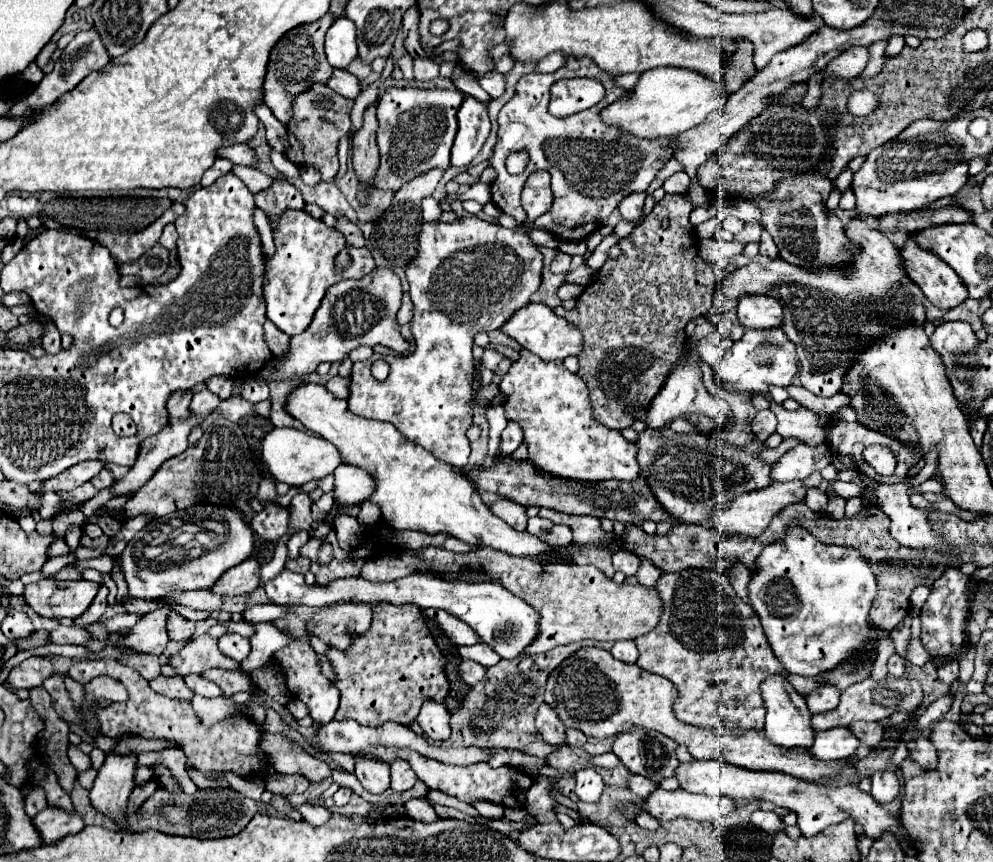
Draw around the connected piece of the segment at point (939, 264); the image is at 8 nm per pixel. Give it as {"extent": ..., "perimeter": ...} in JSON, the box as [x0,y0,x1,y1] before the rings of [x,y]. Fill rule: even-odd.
{"extent":[900,240,968,310],"perimeter":[[[908,240],[900,252],[908,276],[922,288],[922,292],[934,306],[950,310],[968,298],[964,282],[932,252],[922,250],[912,240]]]}

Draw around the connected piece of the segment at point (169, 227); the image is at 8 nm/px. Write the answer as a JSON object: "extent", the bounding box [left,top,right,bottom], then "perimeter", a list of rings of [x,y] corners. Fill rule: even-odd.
{"extent":[160,224,176,250],"perimeter":[[[166,224],[164,226],[164,232],[162,232],[162,236],[160,236],[160,244],[164,246],[164,248],[168,248],[168,250],[174,250],[176,248],[176,228],[174,228],[174,224]]]}

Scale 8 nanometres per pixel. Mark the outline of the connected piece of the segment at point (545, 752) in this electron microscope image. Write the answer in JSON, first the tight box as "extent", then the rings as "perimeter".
{"extent":[522,740,556,758],"perimeter":[[[542,740],[532,742],[530,746],[522,748],[522,752],[528,752],[528,754],[532,754],[532,756],[540,756],[540,758],[548,758],[548,756],[550,756],[554,750],[556,750],[556,748],[552,748],[550,744],[544,744]]]}

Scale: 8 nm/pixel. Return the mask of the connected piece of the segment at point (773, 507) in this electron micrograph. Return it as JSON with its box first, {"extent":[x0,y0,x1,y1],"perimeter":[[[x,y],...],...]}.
{"extent":[712,482,806,536],"perimeter":[[[772,482],[768,488],[762,488],[760,492],[744,492],[742,496],[736,496],[736,500],[730,500],[730,504],[726,504],[722,510],[718,510],[712,516],[712,524],[716,530],[724,534],[728,532],[728,534],[742,534],[742,536],[760,536],[778,510],[786,508],[788,504],[794,504],[796,498],[802,500],[804,494],[806,488],[802,482],[788,482],[788,484]]]}

